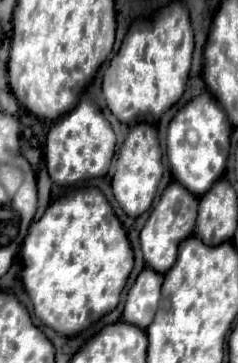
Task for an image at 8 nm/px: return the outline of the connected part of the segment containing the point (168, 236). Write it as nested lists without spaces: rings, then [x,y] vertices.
[[[177,182],[167,186],[167,190],[161,196],[161,200],[153,208],[145,228],[141,230],[141,250],[143,250],[143,258],[145,258],[145,266],[147,268],[151,268],[151,270],[155,270],[159,274],[167,274],[169,272],[169,268],[177,260],[179,244],[185,238],[193,236],[197,204],[199,204],[199,200],[193,194],[187,194],[187,190],[183,190],[183,186],[179,186]]]

